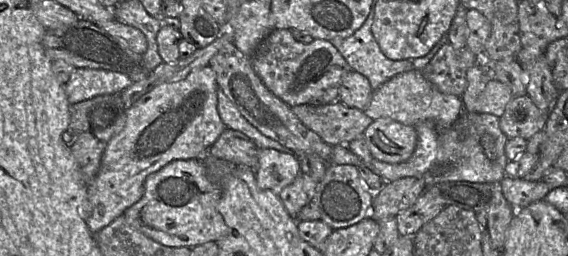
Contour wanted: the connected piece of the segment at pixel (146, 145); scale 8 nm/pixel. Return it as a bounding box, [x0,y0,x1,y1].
[87,65,227,236]

